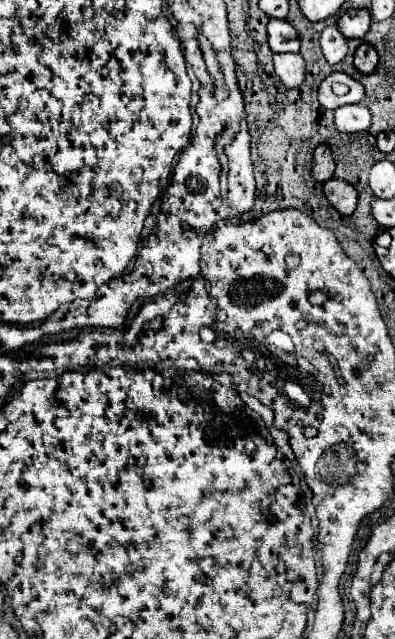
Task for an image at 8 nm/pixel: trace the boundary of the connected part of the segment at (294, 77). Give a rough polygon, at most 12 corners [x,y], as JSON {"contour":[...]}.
{"contour":[[276,53],[274,71],[286,87],[298,87],[306,77],[300,53]]}

